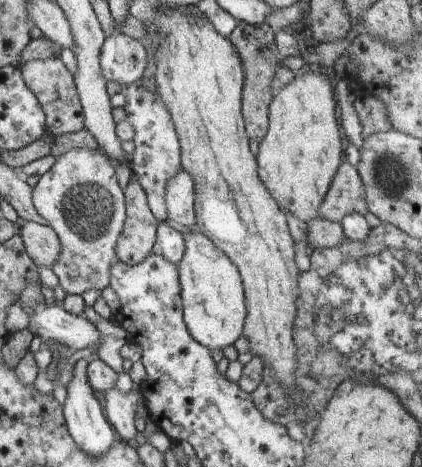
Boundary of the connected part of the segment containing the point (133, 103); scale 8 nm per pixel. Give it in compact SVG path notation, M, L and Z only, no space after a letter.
M144 77L124 86L122 92L126 96L126 104L123 106L126 121L135 128L133 138L135 151L133 155L129 156L133 178L140 183L147 194L150 210L156 220L166 222L168 220L165 205L167 182L170 182L170 179L182 170L181 144L175 129L174 119L167 104L159 95L156 84L148 83Z

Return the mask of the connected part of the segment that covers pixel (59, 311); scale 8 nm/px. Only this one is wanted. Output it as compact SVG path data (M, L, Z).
M60 304L37 311L30 317L29 324L44 341L58 342L70 352L97 350L102 344L100 331L86 316L70 314Z

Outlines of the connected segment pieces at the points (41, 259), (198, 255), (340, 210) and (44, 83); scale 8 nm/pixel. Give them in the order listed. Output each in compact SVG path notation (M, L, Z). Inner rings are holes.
M28 221L20 228L20 235L28 256L36 266L50 269L60 258L61 242L50 225Z
M196 225L184 234L185 249L177 264L183 319L194 340L212 350L223 349L242 336L247 308L238 268Z
M342 161L319 208L319 216L341 223L347 214L368 212L365 186L357 167Z
M50 57L44 60L29 60L20 66L25 83L34 92L45 110L48 133L53 136L69 137L84 129L82 105L78 96L73 74L61 58Z

